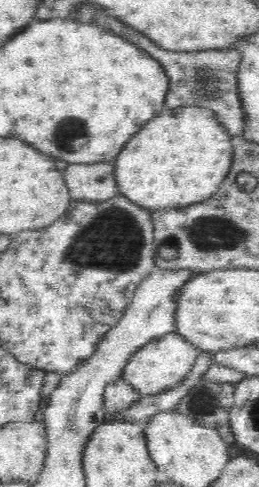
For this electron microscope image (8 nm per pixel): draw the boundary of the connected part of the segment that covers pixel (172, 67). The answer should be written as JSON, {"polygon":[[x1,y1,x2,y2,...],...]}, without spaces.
{"polygon":[[124,25,124,33,118,33,122,37,128,37,128,41,136,41,138,37,138,45,140,49,148,51,152,57,156,57,156,61,160,61,168,73,169,85,167,101,168,105,194,104,196,106,204,106,204,108,212,109,216,112,216,119,222,122,222,125,228,134,232,137,241,135,241,125,243,124,243,113,241,113,241,105,239,97,237,97,237,63,241,60,239,55,242,43,236,43,232,49,228,51,202,51,202,53,168,53,162,51,156,43,152,43,148,37,142,37,140,33,136,33,136,29,132,29,130,25]]}

